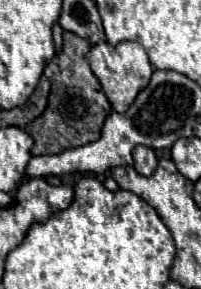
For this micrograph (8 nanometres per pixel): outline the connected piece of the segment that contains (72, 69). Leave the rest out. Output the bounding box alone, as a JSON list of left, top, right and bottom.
[25,31,111,155]

